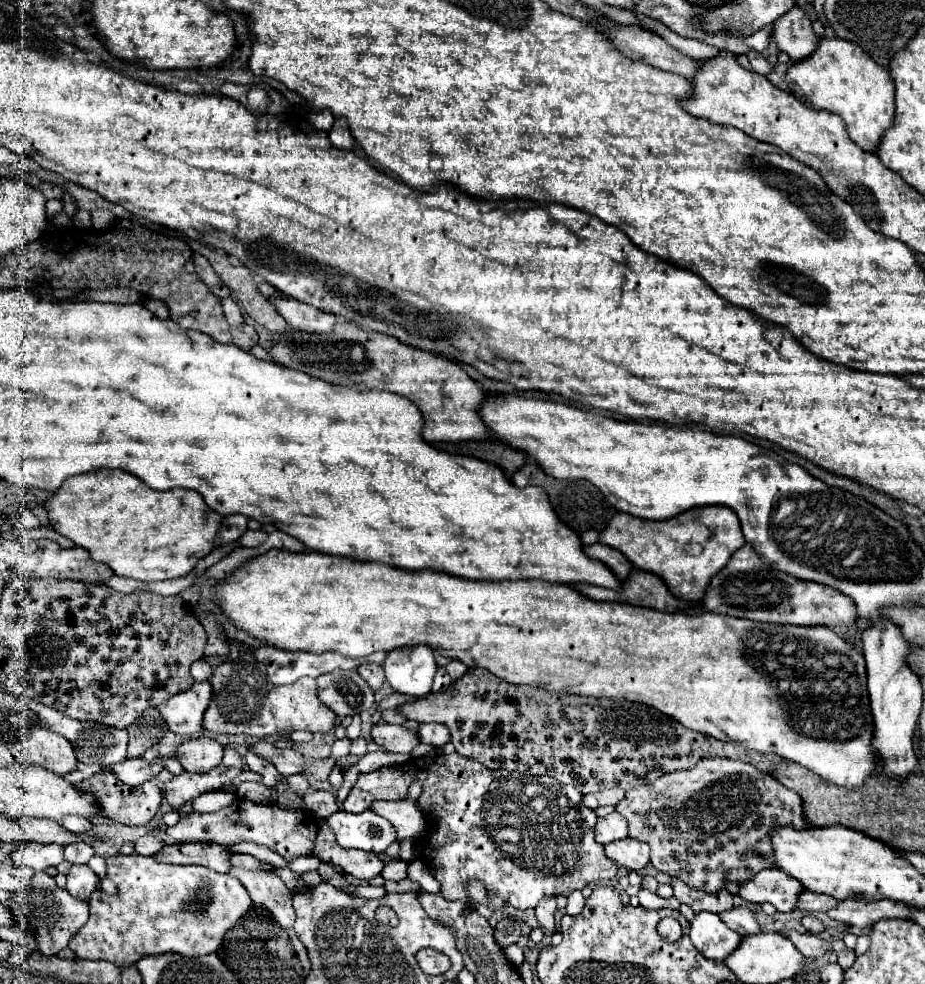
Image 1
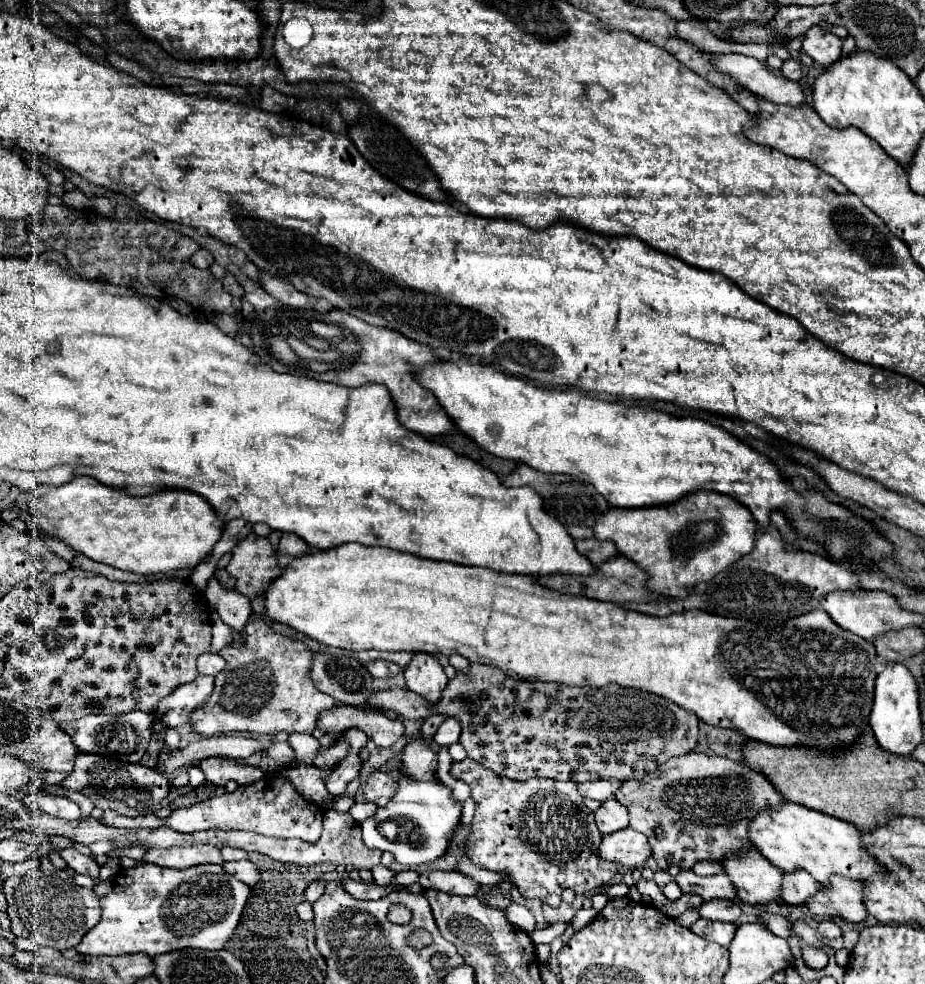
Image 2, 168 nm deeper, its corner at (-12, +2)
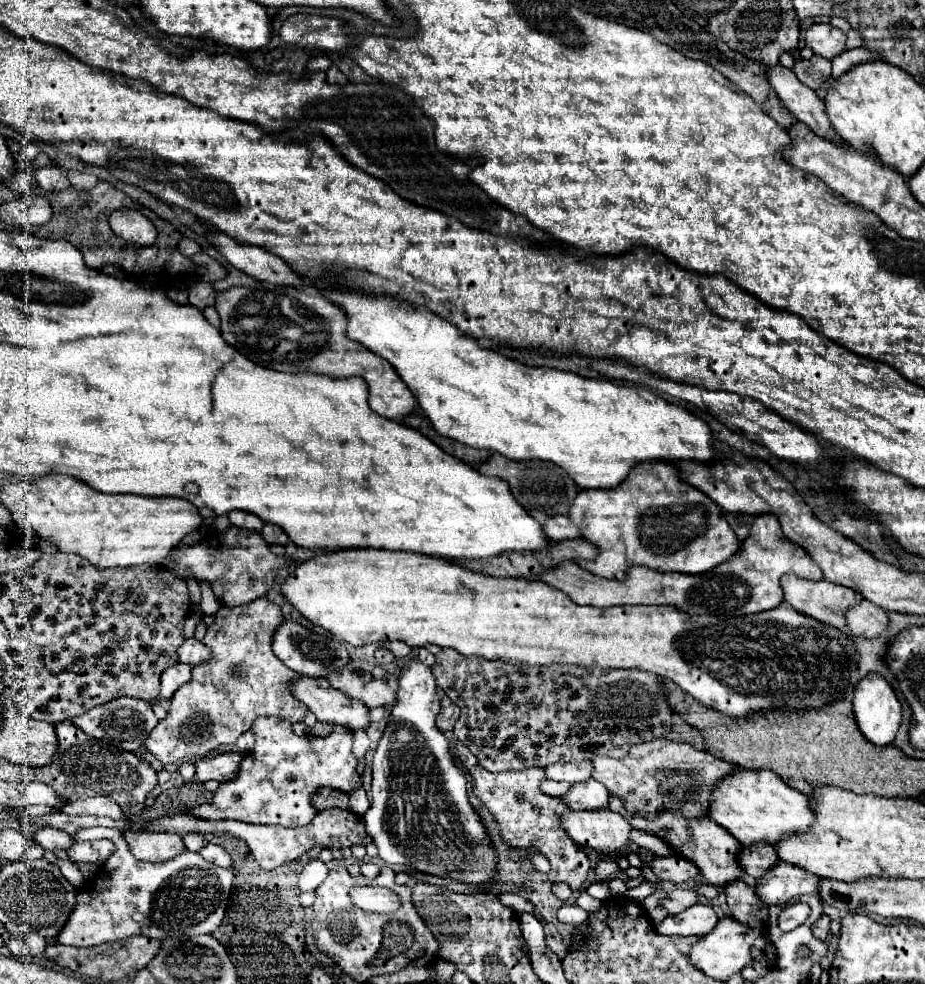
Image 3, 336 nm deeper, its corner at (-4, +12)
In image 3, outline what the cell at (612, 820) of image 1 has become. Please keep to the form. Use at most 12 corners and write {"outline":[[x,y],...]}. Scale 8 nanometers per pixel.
{"outline":[[592,777],[560,799],[570,809],[606,809],[608,789]]}

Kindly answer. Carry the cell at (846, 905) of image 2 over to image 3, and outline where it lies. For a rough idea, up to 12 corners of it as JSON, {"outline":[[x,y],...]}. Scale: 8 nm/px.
{"outline":[[776,861],[756,881],[766,905],[818,893],[820,877]]}

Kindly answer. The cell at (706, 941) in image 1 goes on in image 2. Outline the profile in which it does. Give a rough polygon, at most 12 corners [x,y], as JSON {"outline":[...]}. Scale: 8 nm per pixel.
{"outline":[[698,919],[692,925],[706,941],[728,947],[736,935],[734,923]]}

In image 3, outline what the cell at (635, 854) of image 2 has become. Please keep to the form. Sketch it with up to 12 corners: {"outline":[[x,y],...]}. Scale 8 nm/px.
{"outline":[[610,809],[568,811],[560,825],[574,843],[622,851],[630,823]]}

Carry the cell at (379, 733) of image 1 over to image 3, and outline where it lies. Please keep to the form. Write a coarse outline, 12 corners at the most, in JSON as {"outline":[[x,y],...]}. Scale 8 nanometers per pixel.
{"outline":[[300,677],[290,693],[322,723],[370,725],[366,705],[322,677]]}

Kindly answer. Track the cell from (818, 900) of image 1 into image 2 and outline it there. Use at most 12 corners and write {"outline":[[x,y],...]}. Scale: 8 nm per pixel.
{"outline":[[804,871],[784,875],[784,903],[806,905],[822,885]]}

